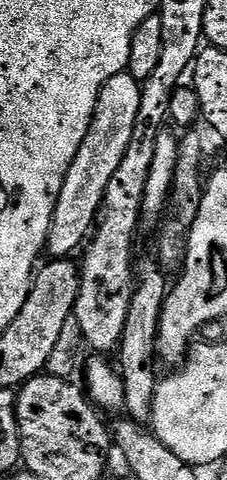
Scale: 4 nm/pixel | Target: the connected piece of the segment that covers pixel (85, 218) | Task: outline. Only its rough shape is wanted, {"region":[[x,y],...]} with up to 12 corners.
{"region":[[128,71],[101,89],[68,169],[46,248],[66,259],[93,232],[140,113]]}

